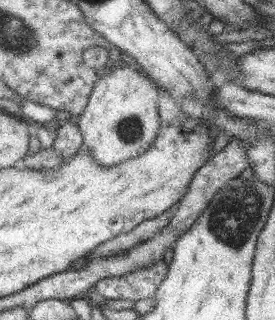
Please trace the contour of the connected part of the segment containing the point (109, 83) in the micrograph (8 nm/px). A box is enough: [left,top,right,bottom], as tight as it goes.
[78,63,160,167]

